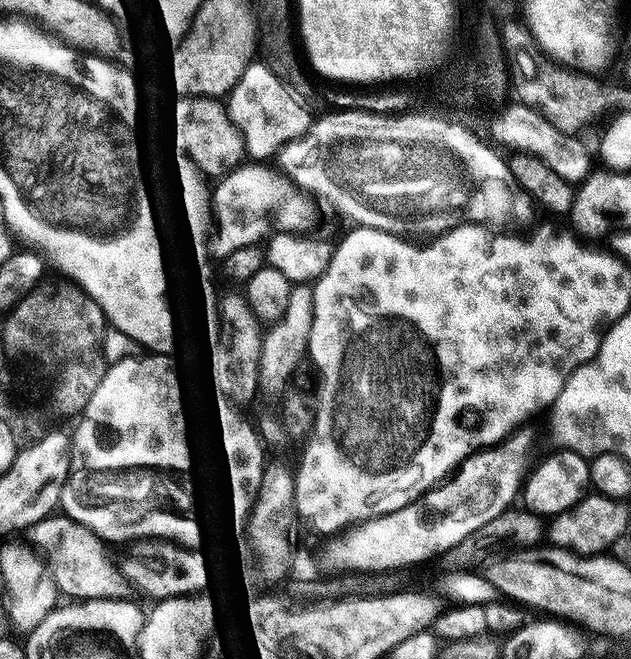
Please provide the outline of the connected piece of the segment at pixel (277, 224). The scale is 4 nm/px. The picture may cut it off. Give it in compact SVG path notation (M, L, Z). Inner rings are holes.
M246 162L229 169L213 185L212 217L215 227L224 233L224 242L228 248L241 249L255 245L259 234L260 220L270 222L275 233L291 232L299 234L312 229L320 216L315 208L308 208L311 197L289 181L281 171L268 167L268 164ZM243 220L248 224L250 232L244 233Z

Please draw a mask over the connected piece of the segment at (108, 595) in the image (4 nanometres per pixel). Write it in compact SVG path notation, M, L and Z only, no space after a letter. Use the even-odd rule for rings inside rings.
M53 514L27 529L26 537L44 555L43 563L48 563L46 572L52 575L56 588L65 592L65 597L77 600L122 600L129 595L127 575L108 557L105 541L88 528L76 524L65 514Z

